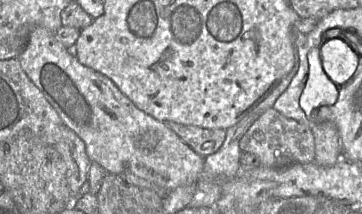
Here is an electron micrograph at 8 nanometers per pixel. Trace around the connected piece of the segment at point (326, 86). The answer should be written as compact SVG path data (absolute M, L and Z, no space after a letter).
M320 48L308 54L309 78L299 99L300 107L310 116L310 112L322 105L333 105L339 95L339 86L333 83L323 70Z

